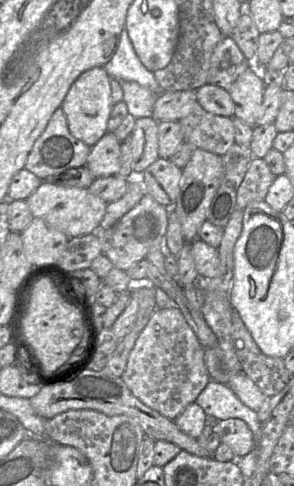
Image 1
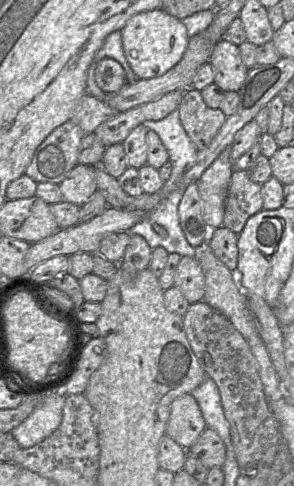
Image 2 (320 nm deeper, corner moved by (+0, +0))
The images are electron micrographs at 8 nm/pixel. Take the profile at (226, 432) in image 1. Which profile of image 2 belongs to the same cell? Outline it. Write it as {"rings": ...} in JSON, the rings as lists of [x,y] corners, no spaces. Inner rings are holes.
{"rings":[[[208,426],[186,451],[196,457],[208,469],[222,467],[226,458],[226,448],[223,441],[217,432]]]}

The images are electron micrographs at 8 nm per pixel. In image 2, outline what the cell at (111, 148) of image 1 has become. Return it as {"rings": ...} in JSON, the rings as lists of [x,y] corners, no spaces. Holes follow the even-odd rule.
{"rings":[[[77,164],[58,185],[63,201],[81,207],[88,202],[97,191],[96,167]]]}

